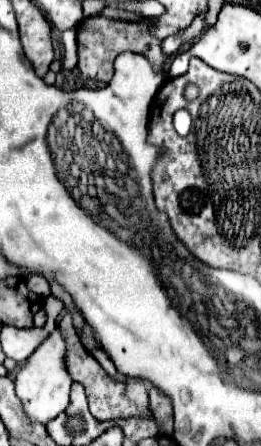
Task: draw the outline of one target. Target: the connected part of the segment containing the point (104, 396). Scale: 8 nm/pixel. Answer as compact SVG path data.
M65 313L59 323L63 339L65 339L65 369L71 375L73 381L81 383L85 387L87 399L89 399L89 411L97 421L107 421L107 419L127 419L127 417L147 417L149 415L149 397L147 397L147 387L143 381L137 379L127 379L127 381L111 381L103 367L93 359L93 355L81 347L79 337L75 335L75 327L71 321L71 315Z

